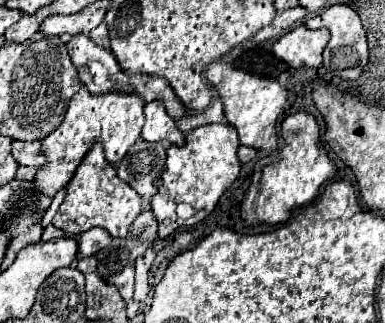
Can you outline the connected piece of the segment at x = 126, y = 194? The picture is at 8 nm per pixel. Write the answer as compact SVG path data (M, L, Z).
M95 144L85 154L71 182L67 184L67 196L53 218L53 226L61 228L65 234L71 236L79 236L81 232L93 226L101 226L109 230L113 238L117 236L123 238L139 212L141 212L141 196L127 182L117 178L115 166L105 160L103 144Z

